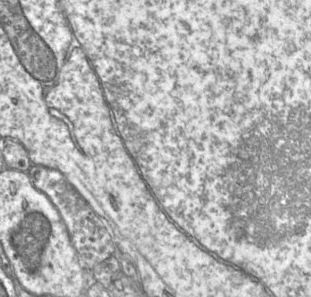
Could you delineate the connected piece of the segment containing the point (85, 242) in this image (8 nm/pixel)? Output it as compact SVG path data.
M34 164L27 173L33 186L44 193L58 210L85 270L90 272L97 264L115 255L115 240L108 225L61 172Z

